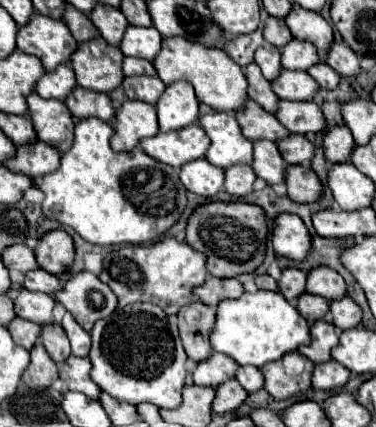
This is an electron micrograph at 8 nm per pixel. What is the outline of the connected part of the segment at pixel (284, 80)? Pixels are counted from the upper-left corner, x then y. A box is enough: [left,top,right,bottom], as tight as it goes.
[272,71,318,101]

